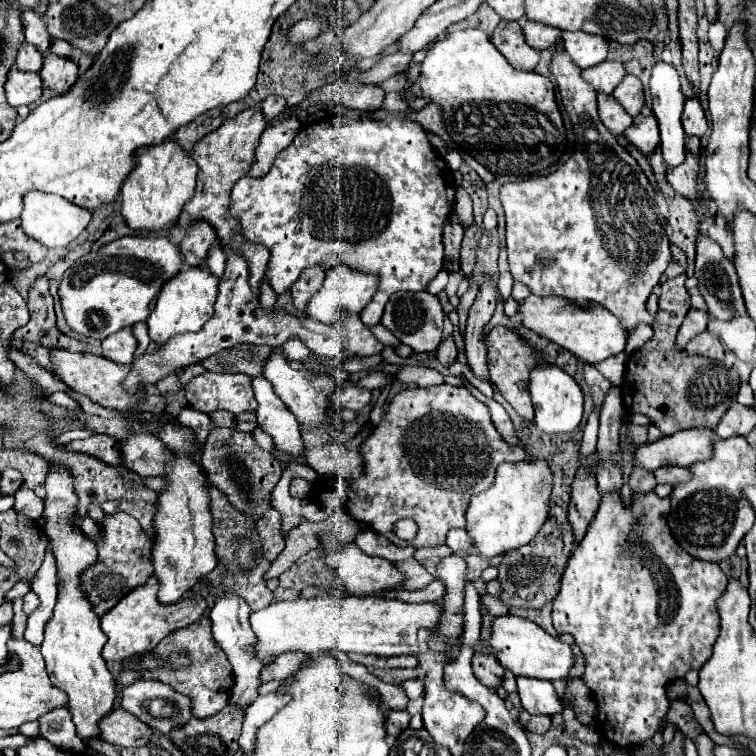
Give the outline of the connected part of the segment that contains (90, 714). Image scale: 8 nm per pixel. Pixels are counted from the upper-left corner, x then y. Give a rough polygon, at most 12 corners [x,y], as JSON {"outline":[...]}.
{"outline":[[47,462],[43,532],[57,604],[41,654],[83,740],[99,736],[115,678],[81,590],[97,546],[75,520],[67,466]]}

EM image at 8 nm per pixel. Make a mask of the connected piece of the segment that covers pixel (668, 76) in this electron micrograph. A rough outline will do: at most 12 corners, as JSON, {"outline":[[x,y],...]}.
{"outline":[[655,62],[649,90],[667,166],[685,160],[685,96],[669,62]]}

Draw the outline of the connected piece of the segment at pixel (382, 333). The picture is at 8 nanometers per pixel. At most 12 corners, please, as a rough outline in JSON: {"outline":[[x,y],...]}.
{"outline":[[381,324],[371,332],[383,346],[393,350],[401,346],[401,342]]}

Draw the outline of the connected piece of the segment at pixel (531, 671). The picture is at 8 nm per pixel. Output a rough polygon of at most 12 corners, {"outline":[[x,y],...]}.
{"outline":[[519,616],[485,644],[515,676],[569,680],[569,644]]}

